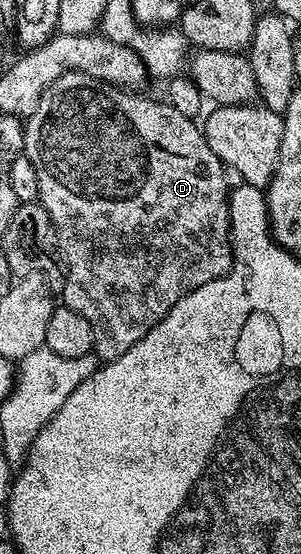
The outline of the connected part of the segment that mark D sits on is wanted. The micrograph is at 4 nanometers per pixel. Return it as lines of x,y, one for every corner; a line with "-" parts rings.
71,71
62,77
58,77
58,81
51,83
43,93
40,94
38,101
38,109
34,109
32,115
27,116
24,123
24,156
31,161
34,169
38,169
38,189
40,190
39,204
46,209
46,213
50,217
52,227
56,230
55,246
60,246
58,250
59,258
62,260
64,268
64,285
62,288
63,306
74,309
74,313
82,313
82,317
86,317
86,321
90,323
90,330
94,333
93,352
100,361
111,361
122,357
122,353
126,353
126,349
130,349
130,345
134,345
138,341
142,341
142,337
146,337
146,333
150,333
150,329
154,329
154,325
158,325
158,321
162,321
162,317
166,317
166,313
170,313
170,309
174,309
174,305
178,305
178,301
182,301
182,297
186,297
186,293
190,293
194,289
198,289
202,285
206,285
210,281
214,281
218,277
222,277
230,268
232,268
232,230
230,229
230,209
228,208
228,196
230,188
224,179
226,170
220,158
214,153
214,149
210,149
210,145
206,141
201,124
197,120
190,117
182,117
182,113
178,113
178,109
174,109
166,101
160,103
156,99
143,99
143,94
133,93
124,90
123,87
112,87
109,83
104,83
101,79
90,77
81,71

